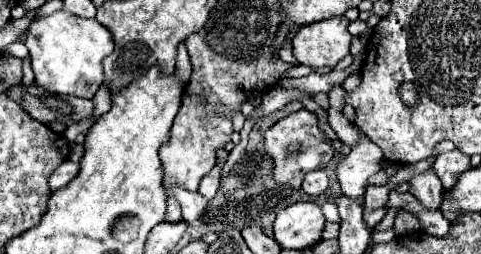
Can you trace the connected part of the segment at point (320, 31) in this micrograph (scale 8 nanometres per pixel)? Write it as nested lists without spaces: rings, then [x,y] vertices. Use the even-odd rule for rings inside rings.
[[[332,17],[300,27],[292,39],[296,61],[312,69],[324,65],[334,67],[350,53],[352,35],[348,33],[348,23],[346,17]]]

